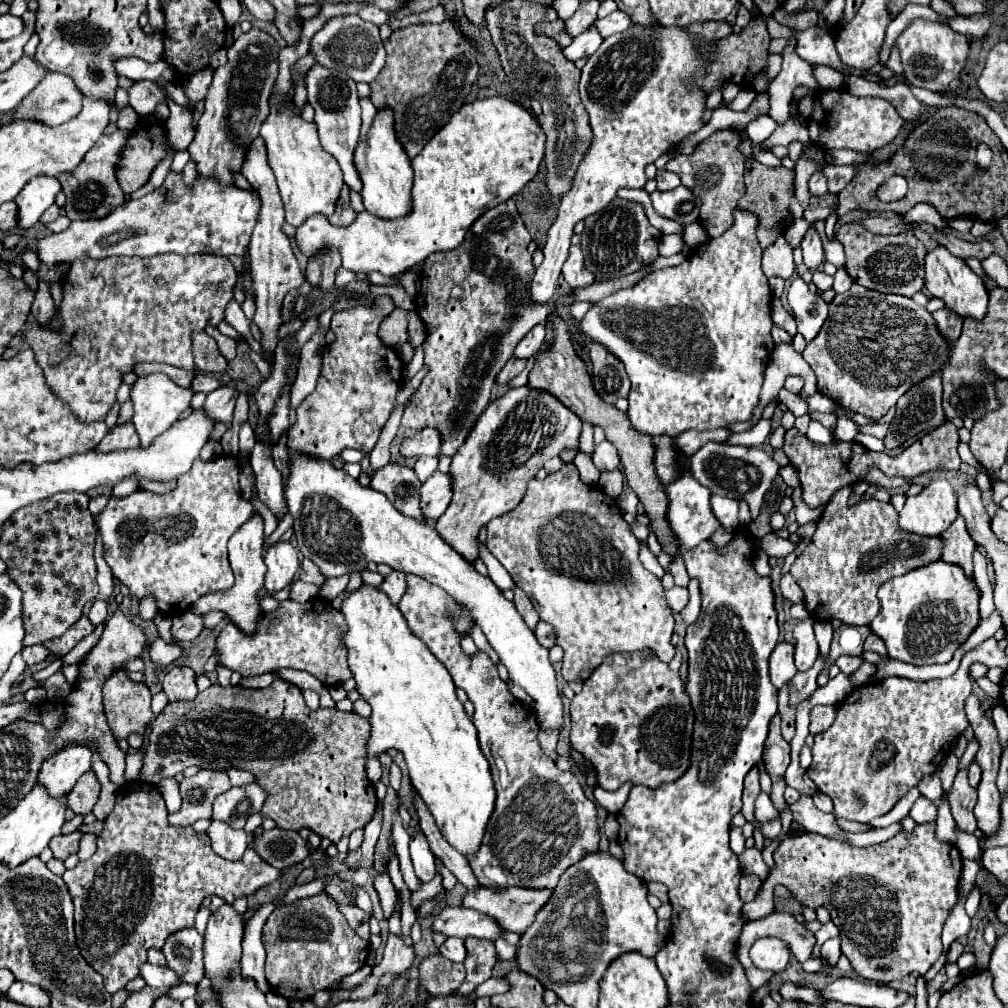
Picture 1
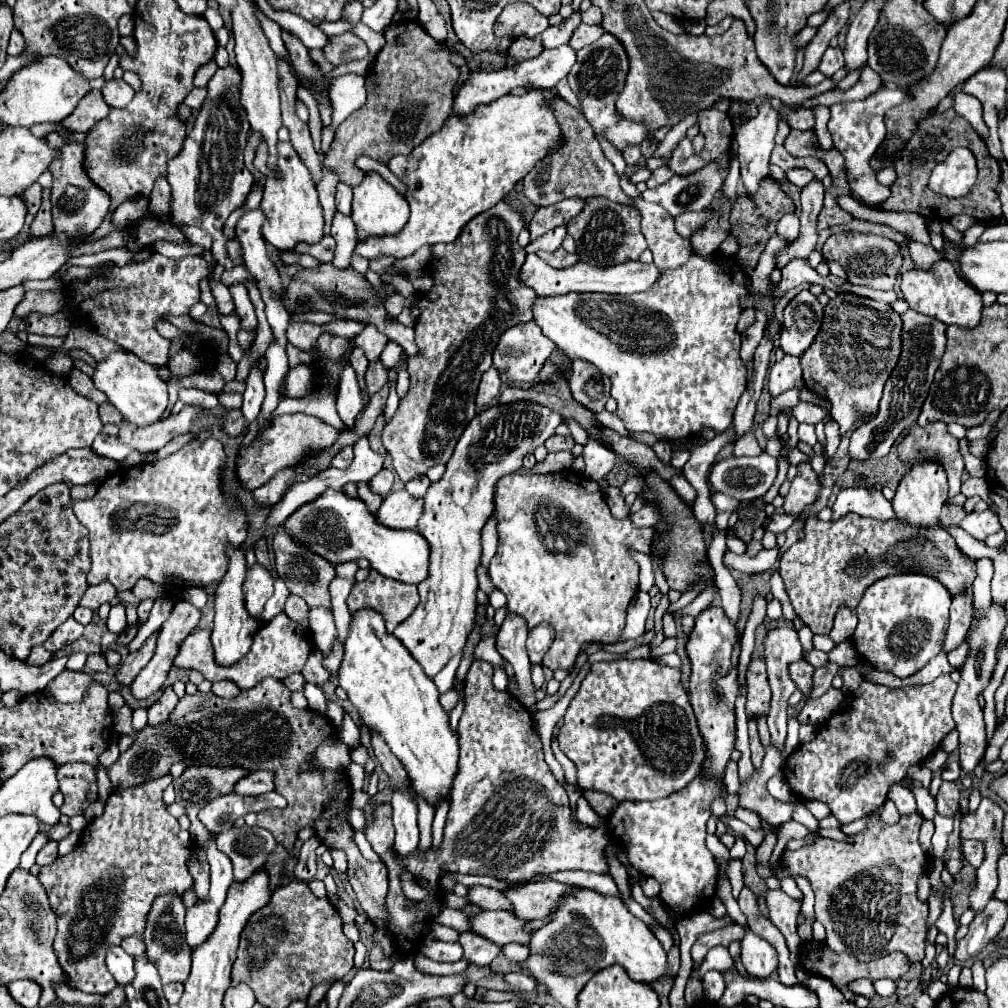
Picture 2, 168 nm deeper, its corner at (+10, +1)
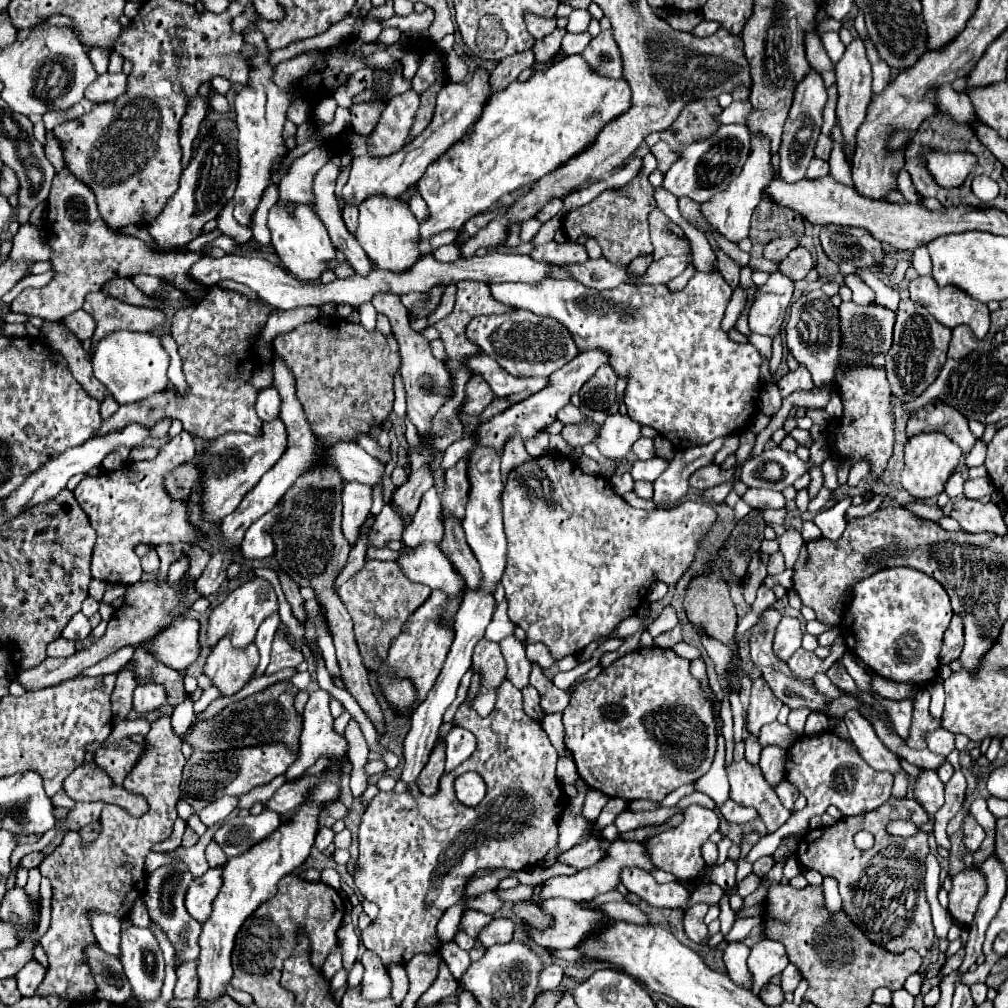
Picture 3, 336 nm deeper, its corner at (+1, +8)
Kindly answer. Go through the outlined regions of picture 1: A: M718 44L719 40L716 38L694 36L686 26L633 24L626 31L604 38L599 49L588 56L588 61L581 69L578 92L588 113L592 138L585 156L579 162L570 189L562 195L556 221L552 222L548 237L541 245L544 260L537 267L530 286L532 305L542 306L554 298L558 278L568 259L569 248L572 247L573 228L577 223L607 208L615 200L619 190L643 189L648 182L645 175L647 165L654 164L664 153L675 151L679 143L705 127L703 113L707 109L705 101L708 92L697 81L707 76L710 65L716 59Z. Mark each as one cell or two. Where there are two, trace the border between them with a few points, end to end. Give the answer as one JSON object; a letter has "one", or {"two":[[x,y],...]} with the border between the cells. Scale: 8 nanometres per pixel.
{"A":"one"}

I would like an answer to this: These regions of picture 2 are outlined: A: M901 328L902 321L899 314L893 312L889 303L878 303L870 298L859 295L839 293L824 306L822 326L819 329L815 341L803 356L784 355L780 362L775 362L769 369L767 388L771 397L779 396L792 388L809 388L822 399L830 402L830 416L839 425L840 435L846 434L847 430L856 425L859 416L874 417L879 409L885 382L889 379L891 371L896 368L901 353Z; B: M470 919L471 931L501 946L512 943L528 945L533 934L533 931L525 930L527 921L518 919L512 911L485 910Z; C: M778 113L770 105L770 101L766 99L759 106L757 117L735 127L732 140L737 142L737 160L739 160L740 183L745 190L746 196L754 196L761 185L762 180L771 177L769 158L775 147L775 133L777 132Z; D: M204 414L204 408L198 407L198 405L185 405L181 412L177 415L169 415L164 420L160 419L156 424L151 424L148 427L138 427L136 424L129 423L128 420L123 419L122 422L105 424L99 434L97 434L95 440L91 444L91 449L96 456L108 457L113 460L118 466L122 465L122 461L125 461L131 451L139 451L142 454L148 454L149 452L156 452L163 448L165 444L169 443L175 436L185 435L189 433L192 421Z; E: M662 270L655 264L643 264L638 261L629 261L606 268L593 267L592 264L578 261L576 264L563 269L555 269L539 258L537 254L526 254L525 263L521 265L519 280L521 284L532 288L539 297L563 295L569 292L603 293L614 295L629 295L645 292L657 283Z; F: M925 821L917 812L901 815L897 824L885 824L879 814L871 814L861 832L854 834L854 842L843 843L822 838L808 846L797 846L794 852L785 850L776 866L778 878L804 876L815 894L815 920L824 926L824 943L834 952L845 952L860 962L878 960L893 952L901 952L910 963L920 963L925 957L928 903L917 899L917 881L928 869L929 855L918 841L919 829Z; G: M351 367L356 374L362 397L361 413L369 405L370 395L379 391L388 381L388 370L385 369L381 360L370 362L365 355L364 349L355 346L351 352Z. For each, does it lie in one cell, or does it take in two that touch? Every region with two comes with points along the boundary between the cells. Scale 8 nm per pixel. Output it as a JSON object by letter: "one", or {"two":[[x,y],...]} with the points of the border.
{"A":{"two":[[800,359],[802,380],[806,386]]},"B":"one","C":"one","D":"one","E":"one","F":"one","G":{"two":[[370,362],[367,365],[364,377],[365,386],[371,393]]}}

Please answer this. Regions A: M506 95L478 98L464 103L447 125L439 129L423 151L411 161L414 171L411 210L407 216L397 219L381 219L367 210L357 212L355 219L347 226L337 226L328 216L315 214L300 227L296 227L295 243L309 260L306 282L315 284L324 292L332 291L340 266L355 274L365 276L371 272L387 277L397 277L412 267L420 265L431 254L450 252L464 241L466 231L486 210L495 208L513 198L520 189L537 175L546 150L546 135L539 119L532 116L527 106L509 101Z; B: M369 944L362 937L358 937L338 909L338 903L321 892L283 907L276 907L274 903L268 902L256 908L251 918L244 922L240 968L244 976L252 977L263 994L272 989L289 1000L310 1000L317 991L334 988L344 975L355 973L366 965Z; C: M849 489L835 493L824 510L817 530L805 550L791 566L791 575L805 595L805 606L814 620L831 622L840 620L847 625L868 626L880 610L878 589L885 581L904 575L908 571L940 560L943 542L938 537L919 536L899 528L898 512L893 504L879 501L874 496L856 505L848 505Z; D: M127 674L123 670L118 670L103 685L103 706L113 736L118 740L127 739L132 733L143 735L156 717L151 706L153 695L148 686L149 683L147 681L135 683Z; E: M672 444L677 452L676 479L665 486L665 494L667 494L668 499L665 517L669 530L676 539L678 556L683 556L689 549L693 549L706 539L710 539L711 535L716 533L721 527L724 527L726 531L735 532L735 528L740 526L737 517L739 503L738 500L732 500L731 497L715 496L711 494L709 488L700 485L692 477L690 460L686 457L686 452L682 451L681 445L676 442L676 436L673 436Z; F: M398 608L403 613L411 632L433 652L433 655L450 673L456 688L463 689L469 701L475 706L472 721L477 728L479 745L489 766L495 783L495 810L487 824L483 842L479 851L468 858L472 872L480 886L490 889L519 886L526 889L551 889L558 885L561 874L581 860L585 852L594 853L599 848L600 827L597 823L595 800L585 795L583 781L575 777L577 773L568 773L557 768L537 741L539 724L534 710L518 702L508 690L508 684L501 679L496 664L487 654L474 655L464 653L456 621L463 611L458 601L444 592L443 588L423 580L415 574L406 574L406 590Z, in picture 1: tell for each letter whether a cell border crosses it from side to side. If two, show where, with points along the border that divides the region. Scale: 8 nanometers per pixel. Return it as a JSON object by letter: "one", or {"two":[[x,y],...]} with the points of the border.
{"A":{"two":[[309,260],[329,249],[339,254],[342,265]]},"B":{"two":[[276,908],[268,915],[261,932],[261,942],[265,951],[263,972],[271,988]]},"C":"one","D":"one","E":{"two":[[712,494],[709,498],[710,507],[712,514],[721,526]]},"F":"one"}

